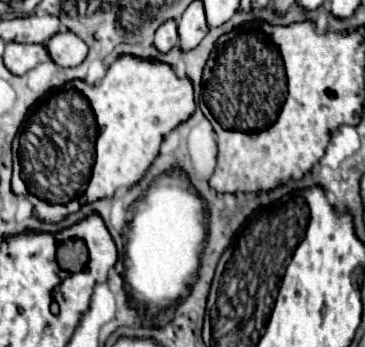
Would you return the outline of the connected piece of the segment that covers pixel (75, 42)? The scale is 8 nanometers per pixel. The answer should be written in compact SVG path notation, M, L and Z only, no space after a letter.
M60 31L58 35L52 35L46 43L46 49L52 61L60 67L76 67L88 55L86 43L72 31Z

